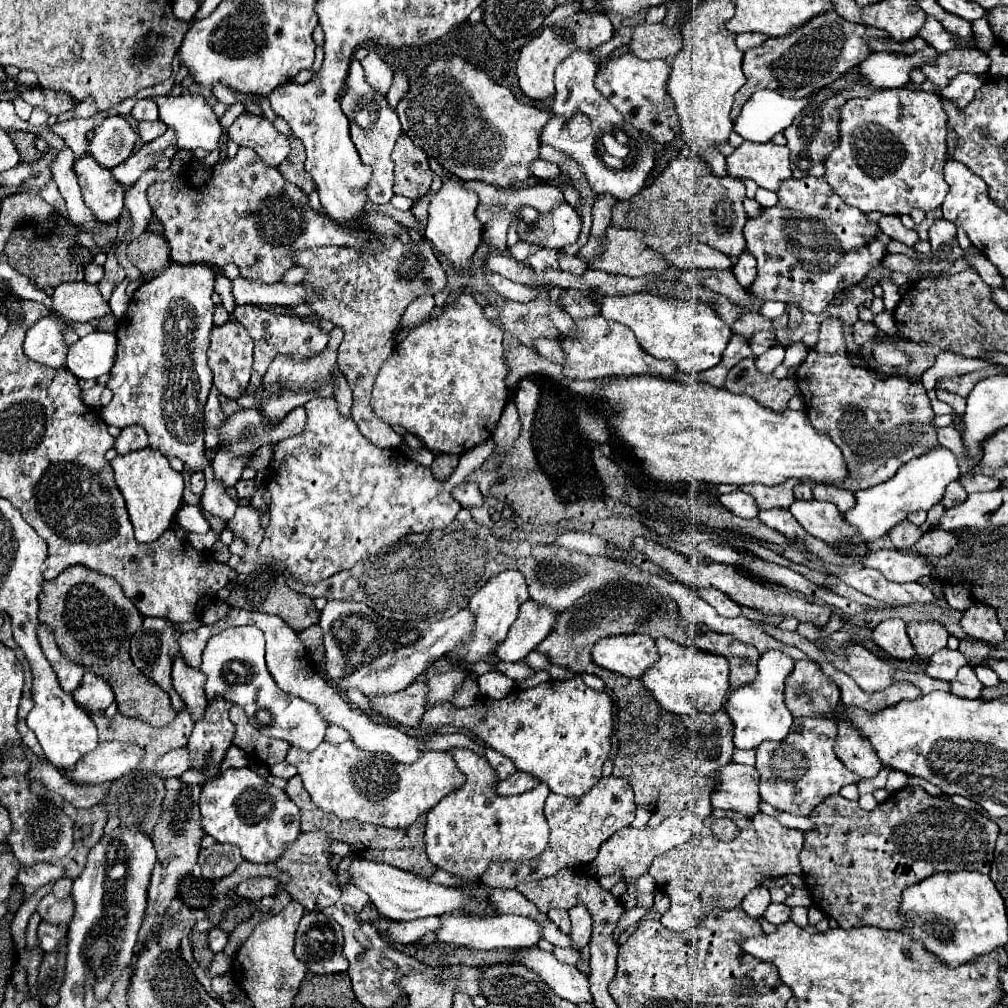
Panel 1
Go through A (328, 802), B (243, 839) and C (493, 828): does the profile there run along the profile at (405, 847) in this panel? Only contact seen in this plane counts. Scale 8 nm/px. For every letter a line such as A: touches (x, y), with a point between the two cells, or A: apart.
A: touches (351, 819)
B: touches (297, 806)
C: touches (424, 844)

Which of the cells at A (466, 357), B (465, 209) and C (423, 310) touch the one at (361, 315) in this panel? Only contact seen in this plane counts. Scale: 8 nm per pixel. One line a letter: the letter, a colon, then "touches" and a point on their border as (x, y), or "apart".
A: touches (372, 391)
B: touches (430, 243)
C: touches (411, 302)

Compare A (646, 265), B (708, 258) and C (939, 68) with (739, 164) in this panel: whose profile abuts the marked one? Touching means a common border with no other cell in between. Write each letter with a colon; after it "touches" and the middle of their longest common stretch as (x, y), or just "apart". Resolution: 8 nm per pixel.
A: apart
B: apart
C: apart

